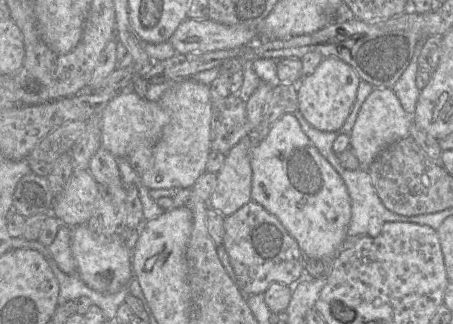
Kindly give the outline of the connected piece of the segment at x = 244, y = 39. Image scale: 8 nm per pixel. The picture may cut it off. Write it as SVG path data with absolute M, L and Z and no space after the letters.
M186 18L168 42L179 54L233 49L260 38L256 27L228 26L205 19Z

